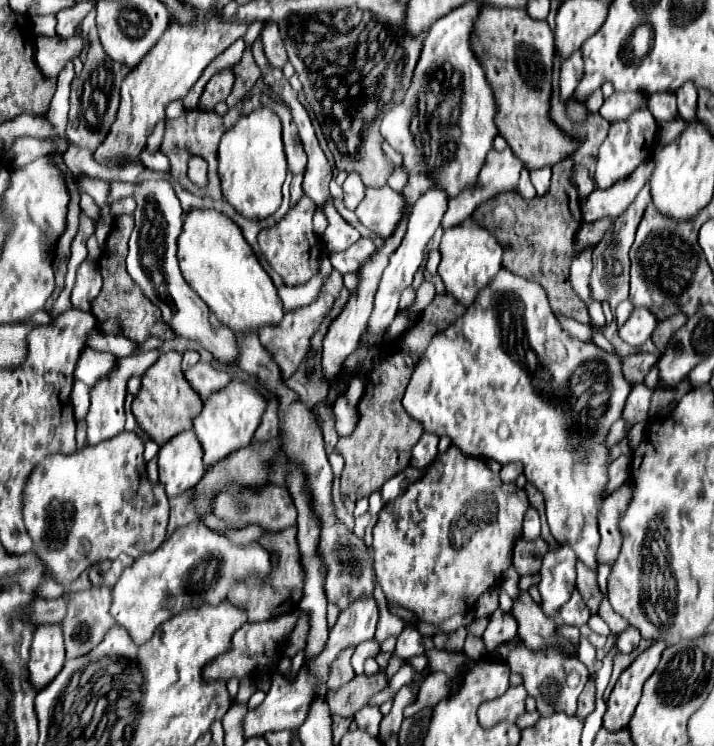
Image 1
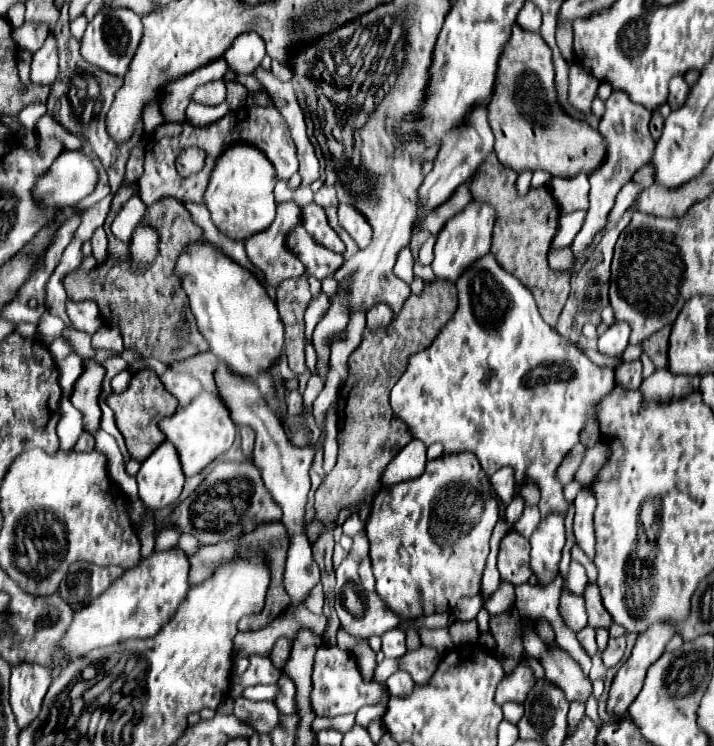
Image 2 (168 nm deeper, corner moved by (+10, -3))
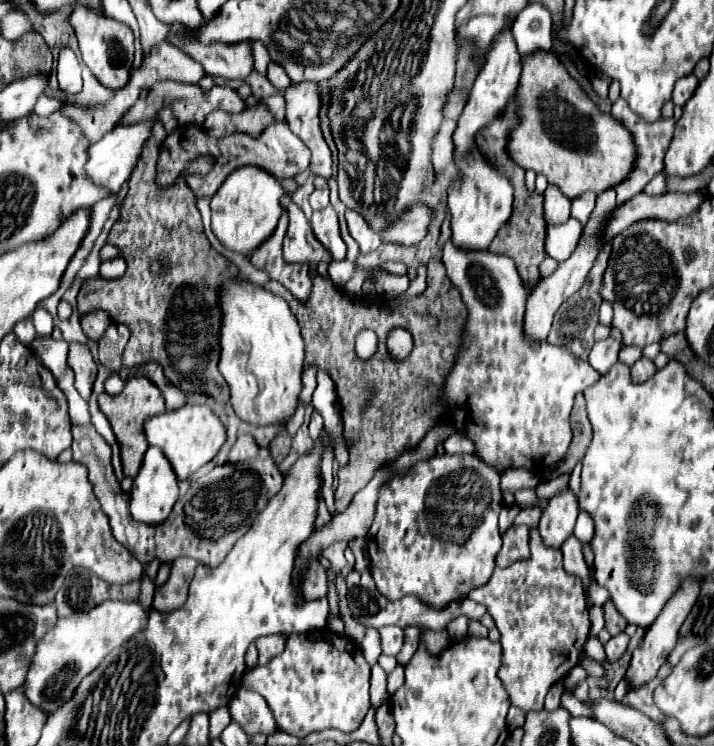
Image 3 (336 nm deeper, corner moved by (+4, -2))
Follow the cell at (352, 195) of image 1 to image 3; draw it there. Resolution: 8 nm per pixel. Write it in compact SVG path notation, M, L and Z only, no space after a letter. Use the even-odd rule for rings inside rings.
M325 187L325 189L315 189L313 193L311 193L311 197L309 197L309 201L311 201L311 207L317 211L317 209L325 209L327 205L329 205L329 189Z

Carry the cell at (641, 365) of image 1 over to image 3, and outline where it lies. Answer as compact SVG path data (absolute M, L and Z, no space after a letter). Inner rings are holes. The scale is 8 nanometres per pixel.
M643 357L643 359L639 359L639 361L631 367L631 377L633 377L635 383L643 383L643 381L651 379L651 377L655 375L655 371L657 371L655 363L653 363L651 359Z

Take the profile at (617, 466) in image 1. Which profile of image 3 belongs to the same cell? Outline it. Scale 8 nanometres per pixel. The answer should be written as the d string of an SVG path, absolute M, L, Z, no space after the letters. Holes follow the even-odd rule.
M583 511L579 513L573 535L575 535L581 543L589 543L589 539L593 537L593 521L591 521L591 517L587 517L587 513L583 513Z

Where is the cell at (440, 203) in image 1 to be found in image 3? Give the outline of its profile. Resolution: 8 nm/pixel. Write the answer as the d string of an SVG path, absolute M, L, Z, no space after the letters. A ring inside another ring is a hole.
M511 27L503 29L499 35L495 35L495 43L491 47L491 53L487 53L487 61L479 73L479 77L475 79L475 85L471 89L469 101L459 117L459 125L453 133L453 143L455 143L455 157L461 159L469 153L469 149L475 145L475 135L481 127L489 125L491 121L495 121L499 117L499 113L505 109L507 101L511 99L511 95L515 93L515 87L519 83L519 75L521 75L521 55L517 53L515 47L515 39L511 35Z

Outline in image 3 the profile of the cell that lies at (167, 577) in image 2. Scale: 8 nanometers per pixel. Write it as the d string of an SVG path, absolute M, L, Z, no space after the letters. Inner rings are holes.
M105 601L91 611L71 613L67 617L59 617L57 625L39 639L35 647L35 655L31 657L31 667L27 679L23 681L23 693L27 699L39 707L43 713L55 713L71 695L75 695L83 677L87 677L99 663L135 633L139 633L147 625L147 613L135 603L123 601Z

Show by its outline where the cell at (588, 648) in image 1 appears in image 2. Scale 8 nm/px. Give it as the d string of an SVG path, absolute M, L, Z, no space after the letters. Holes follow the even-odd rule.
M571 704L571 710L569 710L569 730L573 730L581 718L585 714L585 704Z

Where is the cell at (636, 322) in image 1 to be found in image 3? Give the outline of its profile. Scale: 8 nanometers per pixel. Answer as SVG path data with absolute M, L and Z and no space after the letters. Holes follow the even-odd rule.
M613 337L597 341L587 357L587 363L591 363L591 367L595 367L599 375L607 375L607 371L617 363L619 349L621 349L621 343L615 341Z

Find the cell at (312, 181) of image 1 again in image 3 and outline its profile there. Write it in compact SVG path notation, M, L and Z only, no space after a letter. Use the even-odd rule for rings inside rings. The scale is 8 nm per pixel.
M301 83L301 85L291 85L285 91L285 101L287 101L287 125L299 139L311 149L311 171L319 177L329 179L331 177L331 149L327 147L323 133L321 133L321 119L319 119L319 109L321 109L321 89L319 83Z

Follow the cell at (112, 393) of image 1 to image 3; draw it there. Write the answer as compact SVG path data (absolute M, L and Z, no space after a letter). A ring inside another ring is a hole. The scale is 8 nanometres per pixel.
M69 343L69 353L67 353L67 363L75 373L75 387L81 393L83 399L89 399L91 395L91 385L97 375L97 365L89 353L87 347L79 343Z

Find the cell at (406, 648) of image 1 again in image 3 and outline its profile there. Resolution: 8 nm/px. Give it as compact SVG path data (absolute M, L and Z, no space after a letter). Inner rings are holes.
M383 627L379 629L381 635L381 651L383 655L397 655L403 647L403 629L399 627Z

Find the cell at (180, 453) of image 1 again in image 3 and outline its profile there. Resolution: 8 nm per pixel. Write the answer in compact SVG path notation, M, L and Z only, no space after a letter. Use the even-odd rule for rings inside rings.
M149 447L143 455L143 463L141 463L141 469L139 469L137 477L133 479L133 487L129 489L131 519L135 519L137 523L159 525L169 517L177 497L179 497L179 487L177 487L177 477L171 471L171 463L167 463L165 455L159 449Z

